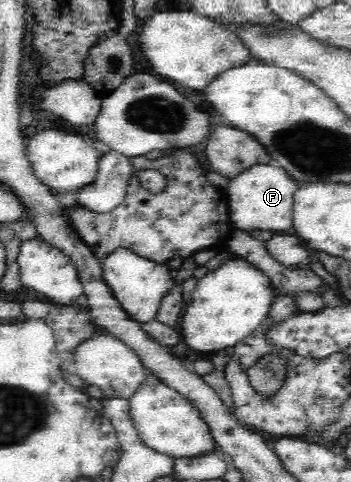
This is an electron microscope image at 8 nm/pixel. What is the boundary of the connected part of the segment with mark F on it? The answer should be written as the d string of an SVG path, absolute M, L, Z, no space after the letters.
M275 164L251 166L249 170L238 174L225 188L231 230L248 234L253 230L285 232L293 226L294 190L298 186L299 182Z

